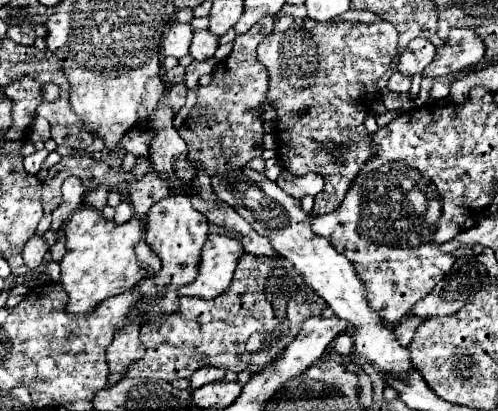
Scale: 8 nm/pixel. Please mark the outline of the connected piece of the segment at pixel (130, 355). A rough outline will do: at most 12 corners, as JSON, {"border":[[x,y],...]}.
{"border":[[132,322],[108,348],[108,384],[116,384],[144,356]]}

